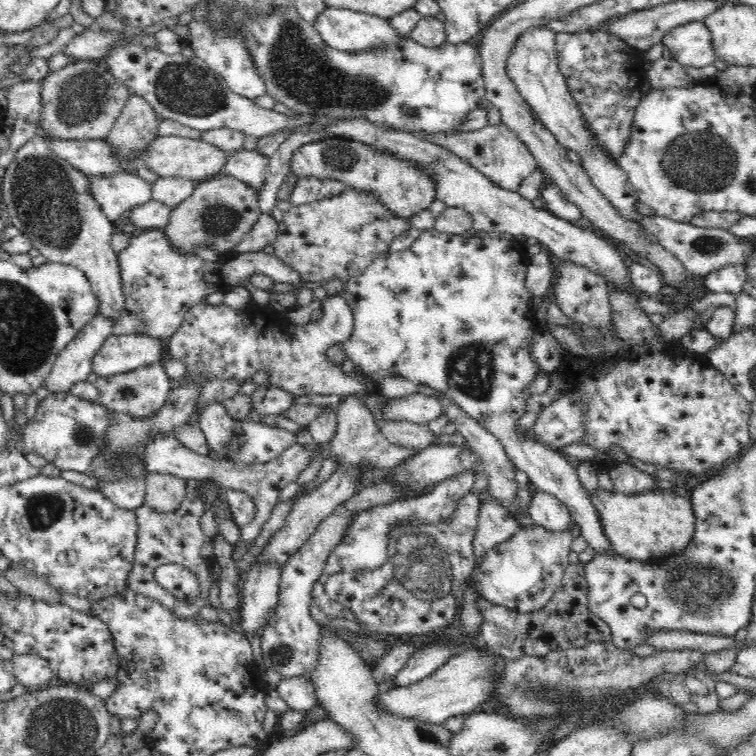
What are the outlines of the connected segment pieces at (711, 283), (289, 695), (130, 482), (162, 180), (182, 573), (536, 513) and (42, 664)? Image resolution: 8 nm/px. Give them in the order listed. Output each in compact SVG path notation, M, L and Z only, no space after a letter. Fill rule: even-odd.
M744 263L724 265L705 276L704 287L708 292L742 292L744 283L748 280Z
M307 676L281 677L276 691L290 709L307 711L316 707L316 695L314 695L316 689L313 688L313 684Z
M128 478L99 483L99 490L116 506L132 510L143 506L145 500L145 479Z
M160 177L151 184L151 199L164 206L175 207L180 201L186 200L196 186L192 180L178 177Z
M166 564L155 571L157 582L181 601L194 601L200 585L194 575L178 564Z
M546 492L531 495L528 512L535 525L550 532L564 532L575 524L570 511L555 496Z
M36 653L14 654L11 661L15 679L27 689L45 688L54 676L49 662Z

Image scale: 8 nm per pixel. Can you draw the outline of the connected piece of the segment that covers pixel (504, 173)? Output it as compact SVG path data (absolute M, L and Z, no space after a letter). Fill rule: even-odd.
M502 122L489 124L477 131L467 131L450 137L419 137L448 148L453 154L467 160L478 171L483 172L494 183L511 191L517 192L520 182L527 176L534 174L539 168L539 164L531 154L527 144L521 140L516 131Z

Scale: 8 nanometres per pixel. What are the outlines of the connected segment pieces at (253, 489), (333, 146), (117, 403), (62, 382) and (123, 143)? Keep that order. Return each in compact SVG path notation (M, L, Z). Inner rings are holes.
M150 436L150 442L146 446L146 467L150 472L154 473L170 473L178 478L184 480L188 479L202 479L214 480L214 482L221 486L223 489L233 488L237 491L244 491L252 496L252 500L256 503L256 516L251 523L239 527L241 537L239 541L233 545L232 561L237 565L240 560L247 554L248 546L251 546L260 534L264 522L270 518L272 508L278 504L278 496L280 490L288 483L296 480L299 472L304 470L304 467L309 463L310 459L314 459L316 451L311 452L307 448L294 443L289 446L284 452L276 458L266 462L255 463L236 463L232 459L218 458L215 455L208 454L202 455L192 451L182 444L182 441L176 437L164 436Z
M326 138L304 144L294 150L290 166L297 177L339 180L350 189L373 196L389 214L398 219L411 219L436 199L432 179L419 168L350 140Z
M154 362L150 366L140 366L130 372L110 377L97 377L94 384L100 391L100 402L108 409L124 412L132 417L147 417L162 408L169 395L168 376L162 362Z
M96 314L84 326L84 330L60 351L43 384L50 394L71 392L74 384L89 380L92 356L96 356L103 340L111 335L113 326Z
M131 95L124 111L105 139L110 153L119 163L119 172L137 174L140 157L159 135L157 116L150 104L139 96Z

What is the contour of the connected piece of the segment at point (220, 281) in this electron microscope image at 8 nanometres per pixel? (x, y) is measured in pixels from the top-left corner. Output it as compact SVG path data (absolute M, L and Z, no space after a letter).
M151 229L131 236L128 246L117 255L121 270L125 308L139 318L134 335L146 335L166 342L182 324L187 311L205 301L214 291L226 293L249 282L252 273L266 273L274 282L296 284L300 282L297 272L286 266L276 256L260 252L221 255L216 262L204 261L192 253L178 254L165 238L163 230Z

